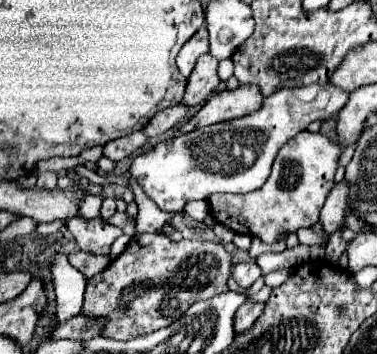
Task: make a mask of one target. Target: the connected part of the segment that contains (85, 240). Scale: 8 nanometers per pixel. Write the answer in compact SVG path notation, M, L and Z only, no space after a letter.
M76 215L74 219L66 221L68 231L76 237L76 243L82 251L94 253L94 255L108 255L110 245L122 235L122 231L110 223L106 223L102 217L86 219Z

